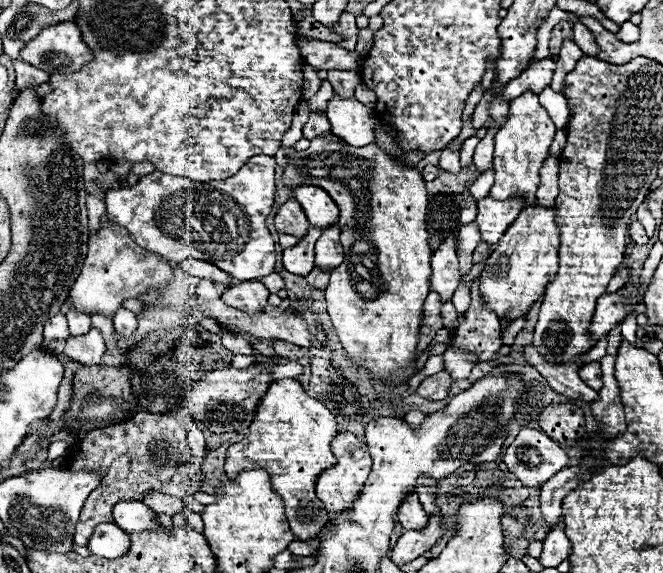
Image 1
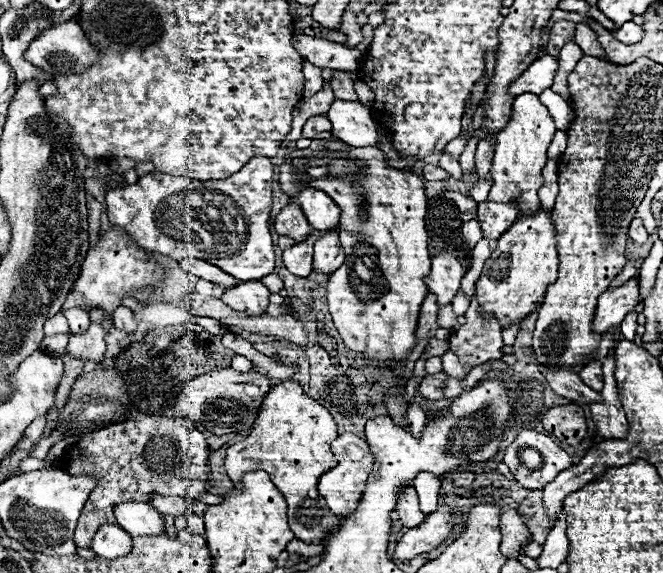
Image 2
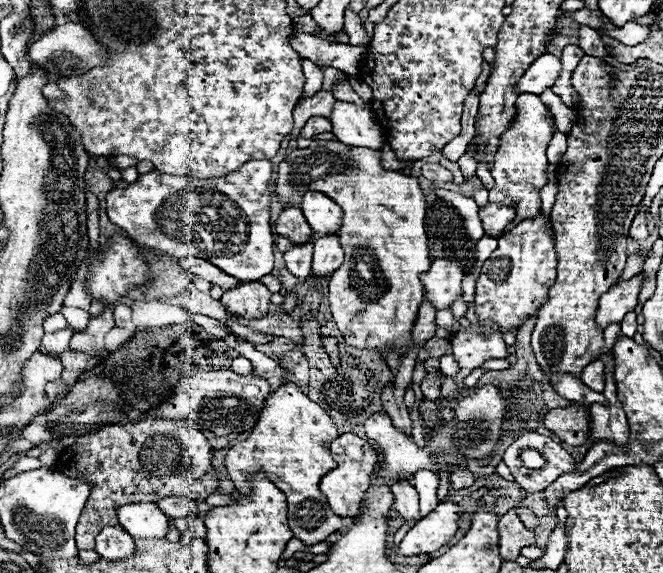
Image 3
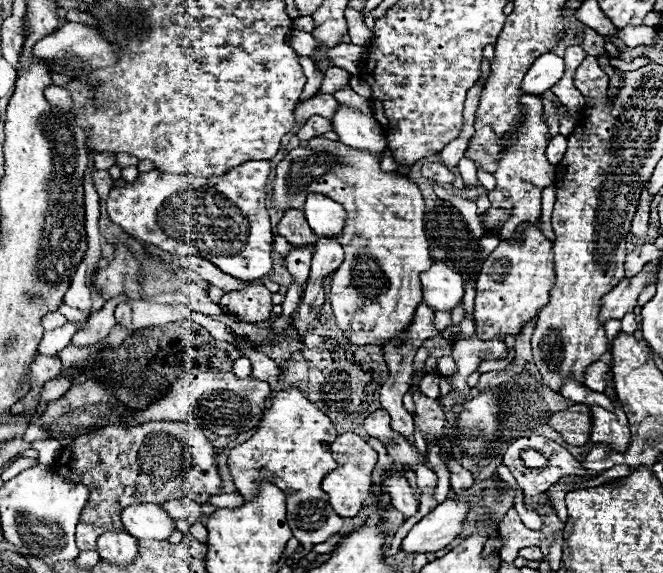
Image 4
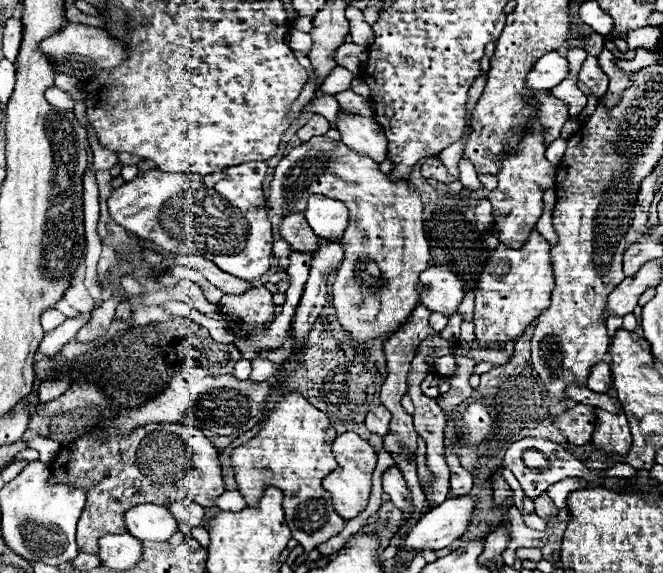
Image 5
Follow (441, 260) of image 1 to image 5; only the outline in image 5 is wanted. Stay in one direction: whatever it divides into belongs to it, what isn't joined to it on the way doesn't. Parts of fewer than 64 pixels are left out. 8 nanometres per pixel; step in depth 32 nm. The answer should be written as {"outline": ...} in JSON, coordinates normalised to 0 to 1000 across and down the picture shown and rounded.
{"outline":[[[652,464],[640,471],[627,499],[633,510],[630,531],[670,551],[682,551],[700,520],[697,492],[670,464]]]}

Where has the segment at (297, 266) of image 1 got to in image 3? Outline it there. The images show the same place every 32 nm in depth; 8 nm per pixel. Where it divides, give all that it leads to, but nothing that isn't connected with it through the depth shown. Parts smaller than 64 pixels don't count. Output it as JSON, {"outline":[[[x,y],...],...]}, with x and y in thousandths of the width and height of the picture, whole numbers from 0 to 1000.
{"outline":[[[471,422],[456,426],[456,429],[440,429],[428,443],[428,454],[431,454],[431,468],[437,471],[437,478],[443,478],[452,492],[465,489],[468,461],[471,461]]]}

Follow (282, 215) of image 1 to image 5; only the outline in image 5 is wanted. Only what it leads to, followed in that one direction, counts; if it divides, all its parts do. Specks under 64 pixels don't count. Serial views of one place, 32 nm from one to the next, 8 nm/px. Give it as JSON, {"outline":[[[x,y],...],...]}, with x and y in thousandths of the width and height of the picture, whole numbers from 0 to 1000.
{"outline":[[[437,373],[422,391],[425,415],[437,426],[440,440],[465,440],[474,443],[480,436],[483,415],[474,412],[471,398],[462,391],[459,373]]]}

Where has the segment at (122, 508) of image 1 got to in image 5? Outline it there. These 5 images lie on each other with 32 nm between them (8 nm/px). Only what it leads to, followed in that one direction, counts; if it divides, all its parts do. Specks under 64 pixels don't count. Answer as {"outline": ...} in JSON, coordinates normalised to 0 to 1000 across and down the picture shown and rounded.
{"outline":[[[208,880],[196,887],[187,901],[193,928],[208,942],[229,942],[229,946],[253,946],[259,932],[265,932],[268,911],[256,897],[250,883],[238,880]]]}

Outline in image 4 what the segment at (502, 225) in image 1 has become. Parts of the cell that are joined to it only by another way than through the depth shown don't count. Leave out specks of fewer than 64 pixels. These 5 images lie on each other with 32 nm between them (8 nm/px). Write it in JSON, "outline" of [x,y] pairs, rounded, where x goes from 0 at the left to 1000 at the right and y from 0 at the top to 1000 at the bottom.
{"outline":[[[739,363],[739,366],[733,370],[733,387],[730,387],[733,405],[736,405],[736,408],[745,408],[745,405],[754,398],[754,391],[763,384],[763,380],[769,380],[769,370]]]}

